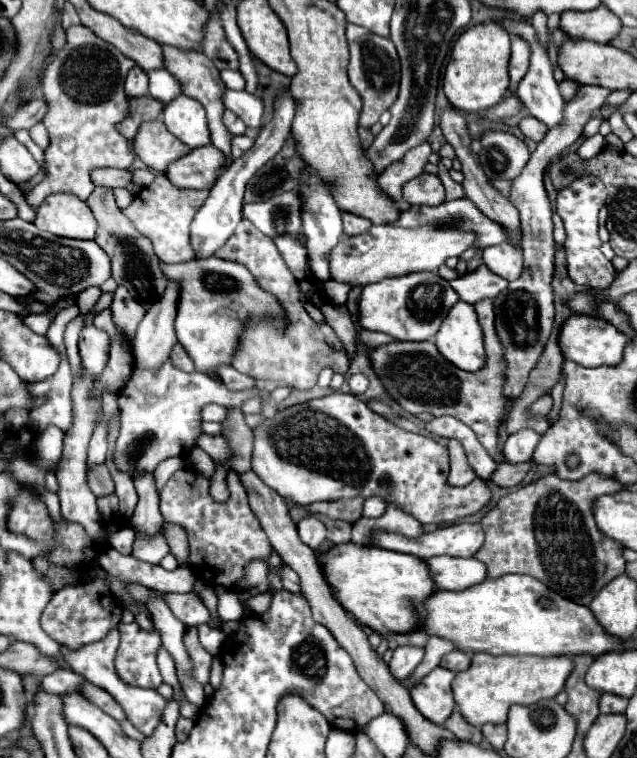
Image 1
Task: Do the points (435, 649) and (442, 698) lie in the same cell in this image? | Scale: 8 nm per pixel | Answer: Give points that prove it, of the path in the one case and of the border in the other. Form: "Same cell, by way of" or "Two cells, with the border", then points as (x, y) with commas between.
Two cells, with the border (410, 689), (417, 686), (424, 676), (427, 676), (434, 668), (440, 665)

